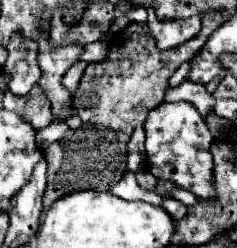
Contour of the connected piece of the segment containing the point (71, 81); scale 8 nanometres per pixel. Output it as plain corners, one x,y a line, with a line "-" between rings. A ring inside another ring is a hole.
79,60
79,62
75,62
75,64
65,72
65,76
61,78
61,84
63,84
67,90
71,90
72,95
75,94
75,90
79,88
79,80
81,80
85,68
87,68
87,62

